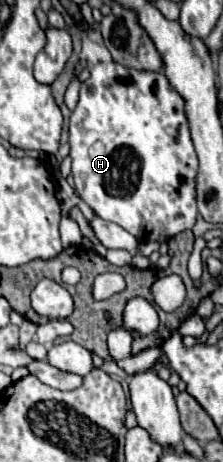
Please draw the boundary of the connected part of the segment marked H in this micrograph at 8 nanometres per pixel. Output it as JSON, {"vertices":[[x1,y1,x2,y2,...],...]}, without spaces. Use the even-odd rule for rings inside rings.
{"vertices":[[97,22,82,40,80,59,86,60,90,77,80,87,80,101,72,111,68,125,72,177,78,195,98,217,120,225,138,237,140,243,164,243,178,233,192,229,200,215,196,205,198,157,190,137,186,101,182,101,180,93,174,93,174,87,166,81,164,73,118,65,104,45]]}

